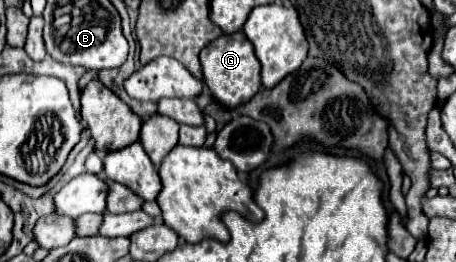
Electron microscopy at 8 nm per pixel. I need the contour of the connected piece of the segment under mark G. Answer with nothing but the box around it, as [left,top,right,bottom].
[199,31,261,109]

